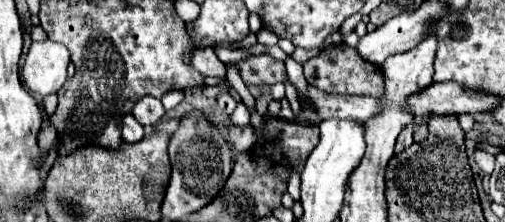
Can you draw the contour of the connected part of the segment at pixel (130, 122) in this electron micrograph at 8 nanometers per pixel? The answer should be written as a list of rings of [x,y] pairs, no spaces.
[[[125,115],[123,117],[123,141],[125,143],[137,143],[143,139],[143,125],[137,123],[137,119],[133,115]]]

